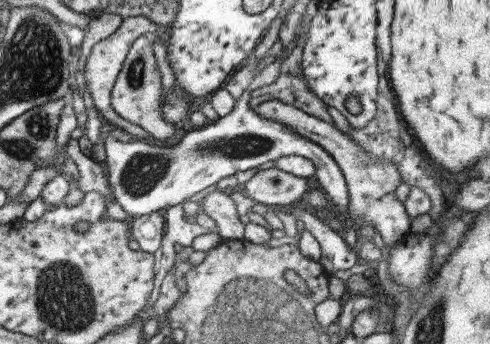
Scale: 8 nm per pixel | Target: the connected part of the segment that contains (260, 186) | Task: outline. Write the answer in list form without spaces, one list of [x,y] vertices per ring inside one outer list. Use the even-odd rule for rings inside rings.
[[[272,168],[260,171],[245,183],[246,195],[266,206],[286,206],[297,203],[310,187],[305,178]]]

